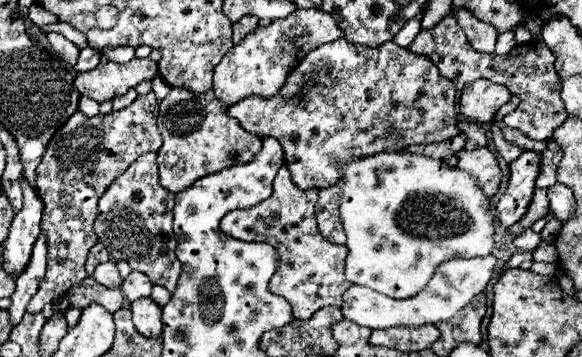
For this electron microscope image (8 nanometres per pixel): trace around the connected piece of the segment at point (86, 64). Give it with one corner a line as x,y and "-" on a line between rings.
86,47
80,51
80,57
78,57
78,63
74,65
74,69
76,71
90,71
100,63
100,57
102,57
102,53
98,49

